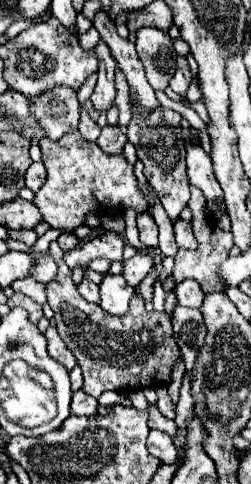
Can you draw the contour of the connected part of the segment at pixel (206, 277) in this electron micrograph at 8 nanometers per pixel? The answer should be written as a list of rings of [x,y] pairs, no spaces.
[[[190,188],[192,190],[192,198],[188,202],[188,208],[192,210],[194,218],[192,218],[192,228],[194,228],[194,236],[198,240],[198,248],[196,250],[178,250],[178,254],[174,256],[174,270],[172,270],[172,278],[178,282],[186,280],[186,278],[192,278],[200,284],[202,292],[208,294],[208,292],[220,292],[220,284],[216,284],[216,268],[228,258],[228,252],[230,248],[234,246],[232,242],[232,234],[230,232],[224,232],[216,226],[214,220],[210,220],[206,214],[204,214],[204,194],[198,190],[198,188]]]

